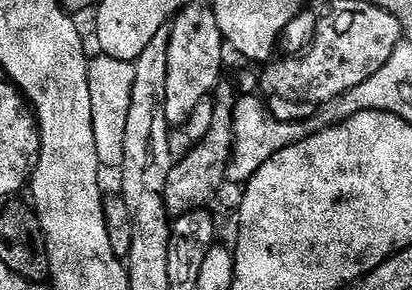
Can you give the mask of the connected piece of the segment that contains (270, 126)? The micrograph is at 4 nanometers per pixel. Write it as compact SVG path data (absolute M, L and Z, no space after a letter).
M260 94L244 95L238 98L233 108L233 156L229 162L227 176L230 184L238 183L238 185L244 185L251 177L255 177L255 173L259 173L259 169L263 169L263 165L271 161L275 153L279 153L279 149L287 149L287 145L303 141L315 130L314 124L288 123L285 119L276 119L265 108L266 100Z

